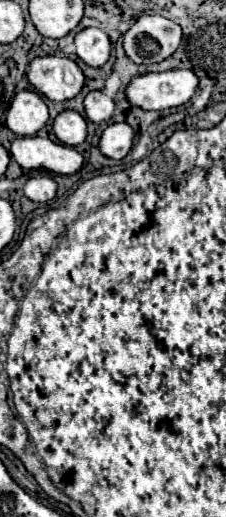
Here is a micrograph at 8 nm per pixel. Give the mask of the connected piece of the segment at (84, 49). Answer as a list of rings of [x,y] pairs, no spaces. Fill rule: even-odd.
[[[88,27],[80,31],[74,39],[76,55],[90,67],[102,67],[110,57],[110,37],[96,27]]]

